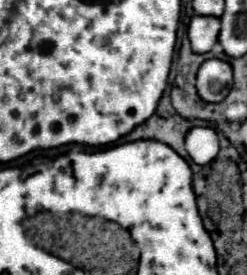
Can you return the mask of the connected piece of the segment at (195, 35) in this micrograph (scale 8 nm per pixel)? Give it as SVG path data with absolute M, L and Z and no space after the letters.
M194 16L188 26L188 38L196 54L206 54L218 42L220 20L212 16Z

